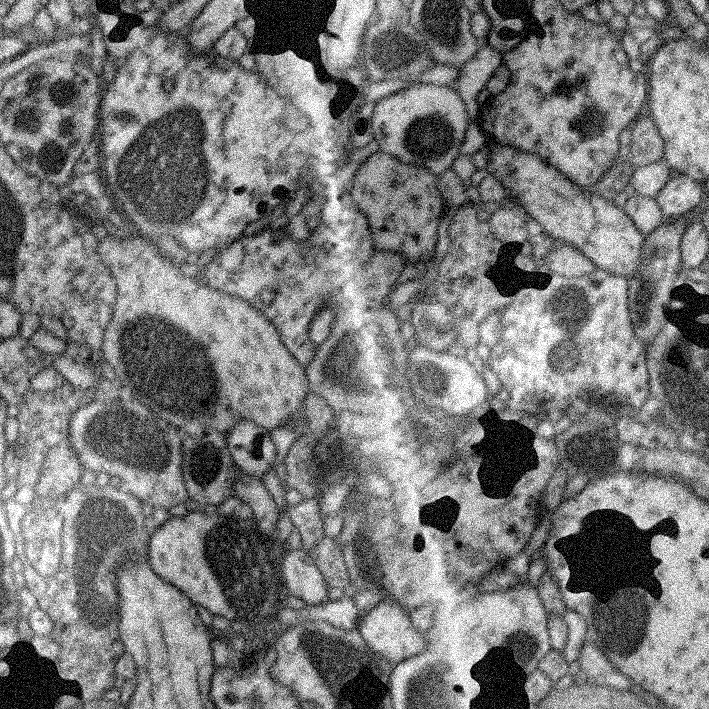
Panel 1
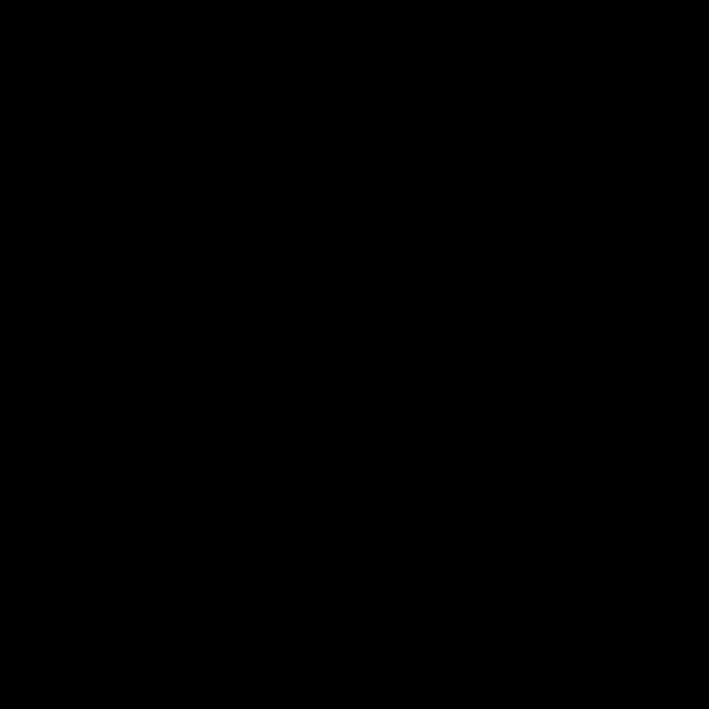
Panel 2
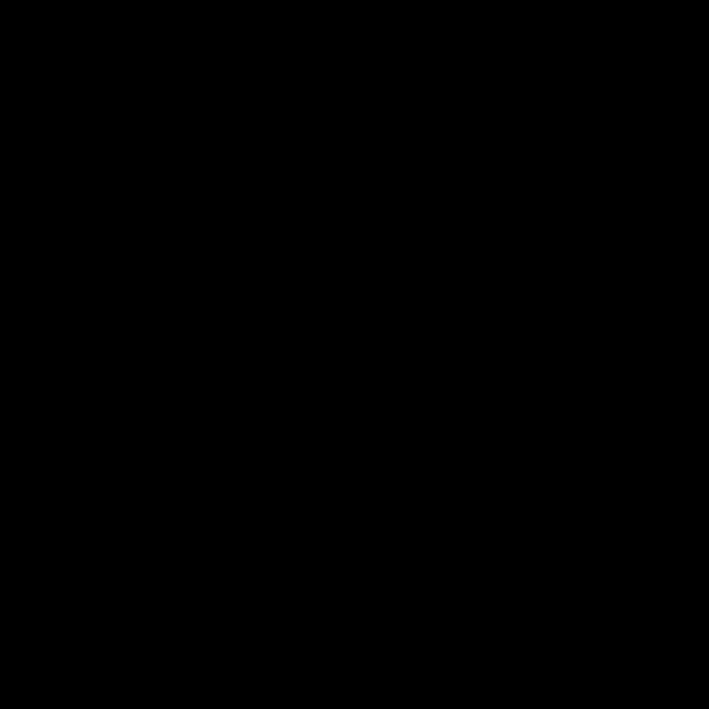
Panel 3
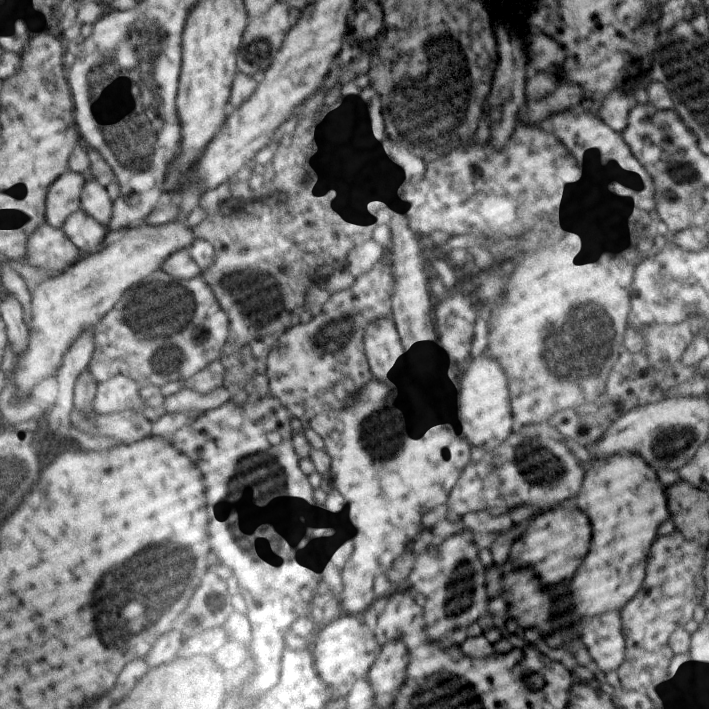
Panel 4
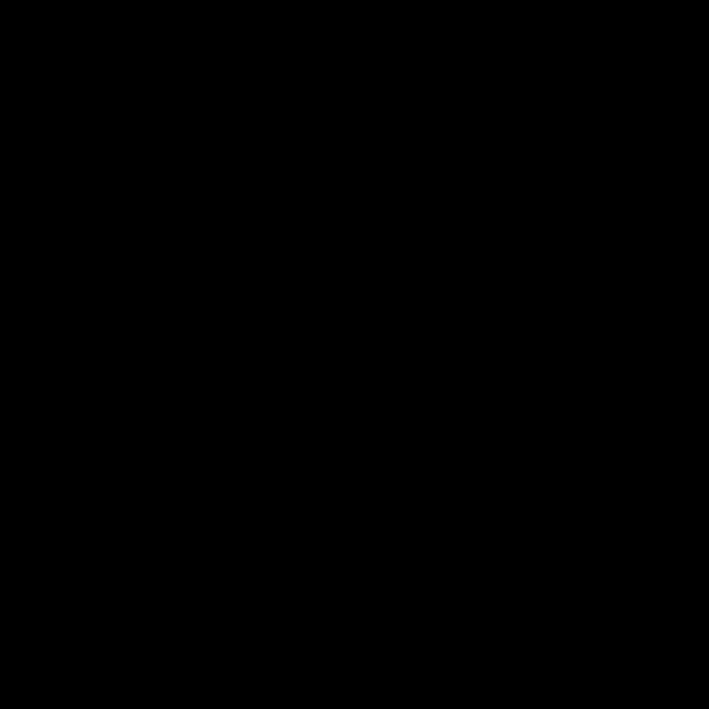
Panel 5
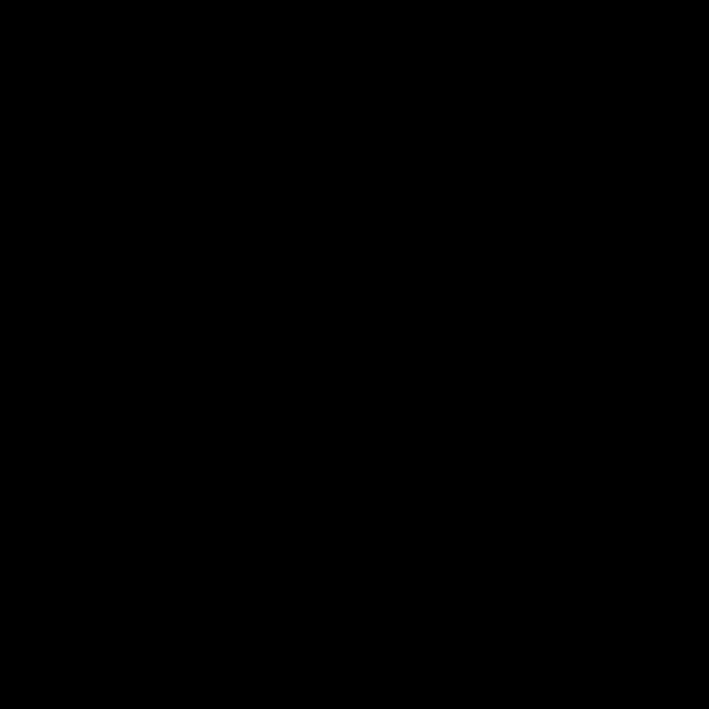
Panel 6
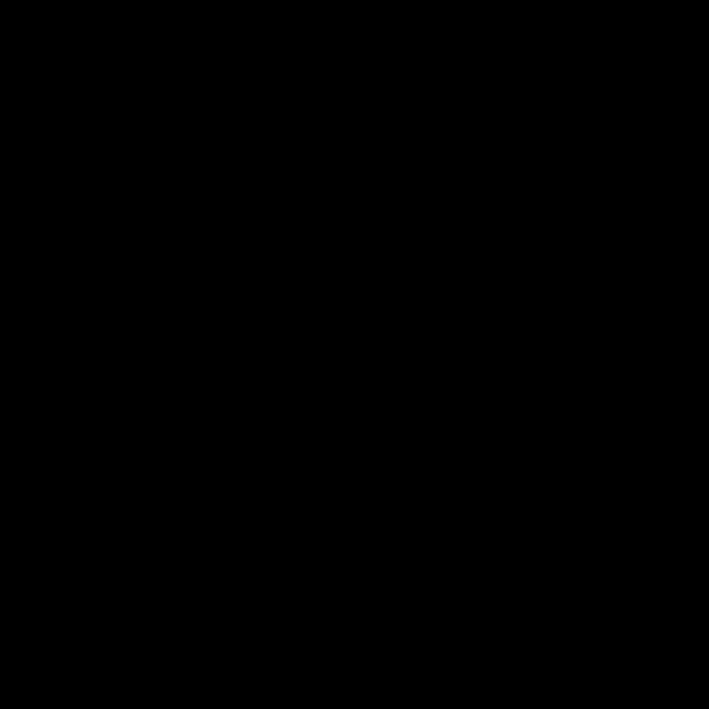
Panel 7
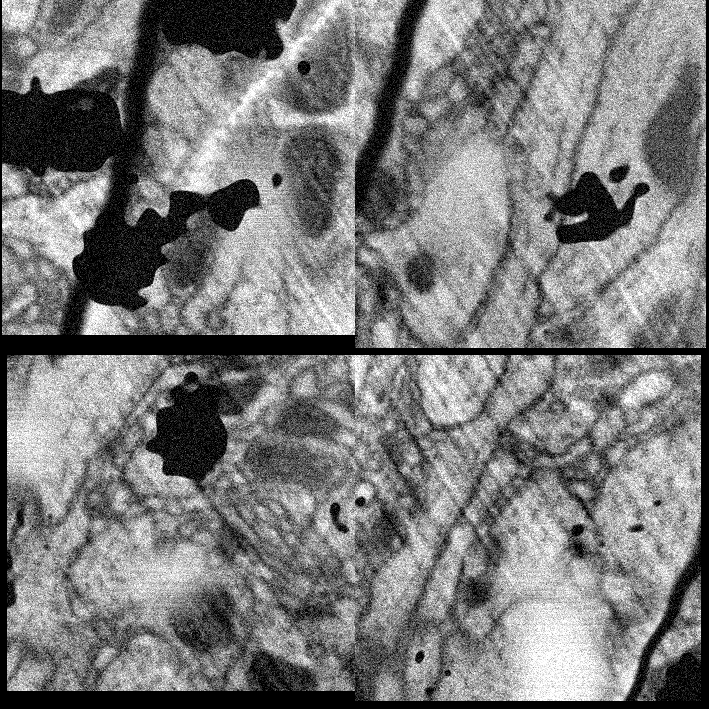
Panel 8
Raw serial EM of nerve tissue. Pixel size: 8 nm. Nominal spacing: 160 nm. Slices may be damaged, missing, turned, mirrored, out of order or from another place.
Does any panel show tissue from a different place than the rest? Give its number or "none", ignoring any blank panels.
8

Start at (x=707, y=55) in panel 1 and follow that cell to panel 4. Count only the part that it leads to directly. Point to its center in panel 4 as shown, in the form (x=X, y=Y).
(x=37, y=115)

